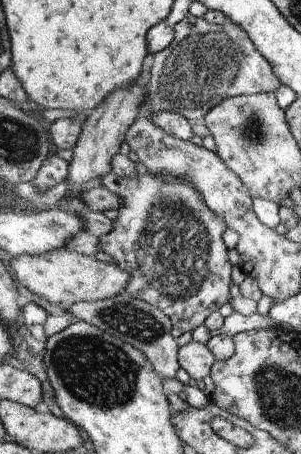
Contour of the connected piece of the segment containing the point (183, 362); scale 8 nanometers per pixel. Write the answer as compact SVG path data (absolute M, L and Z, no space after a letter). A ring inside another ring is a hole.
M191 341L178 349L178 362L189 377L203 380L206 375L210 375L216 359L206 344Z

